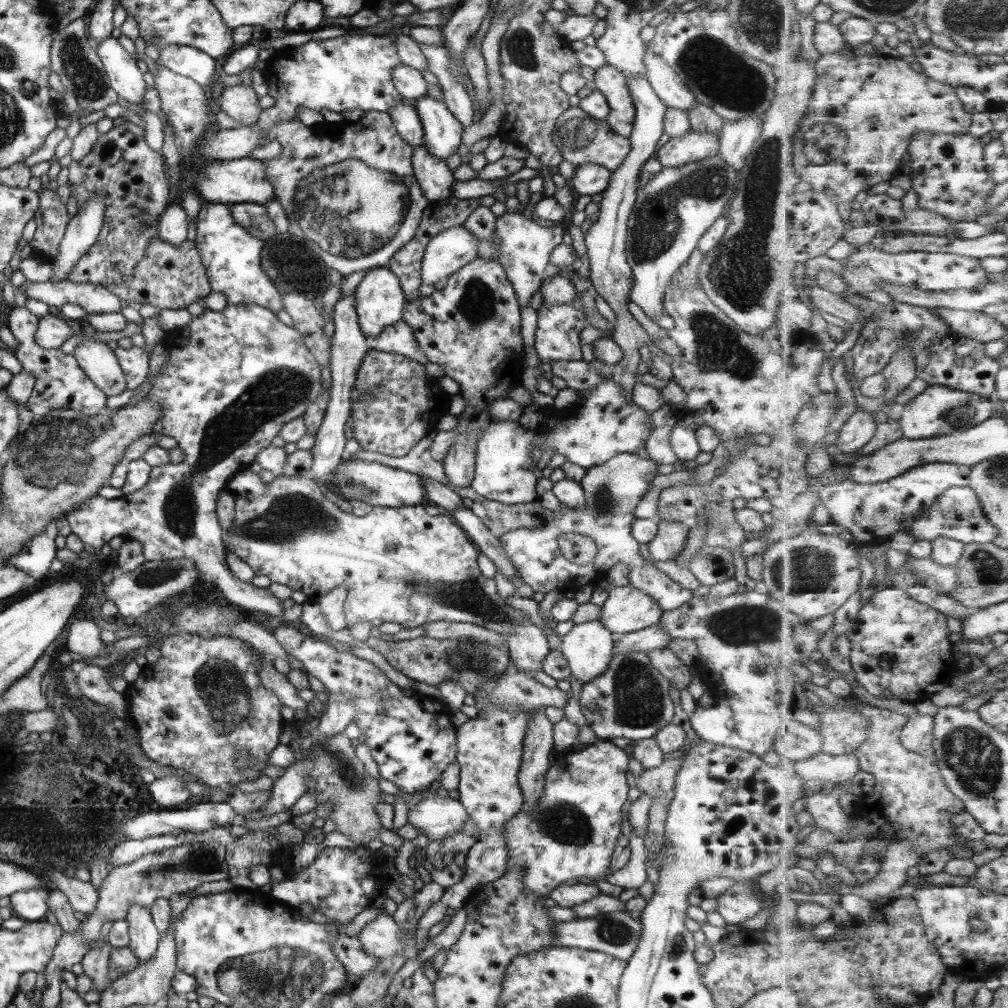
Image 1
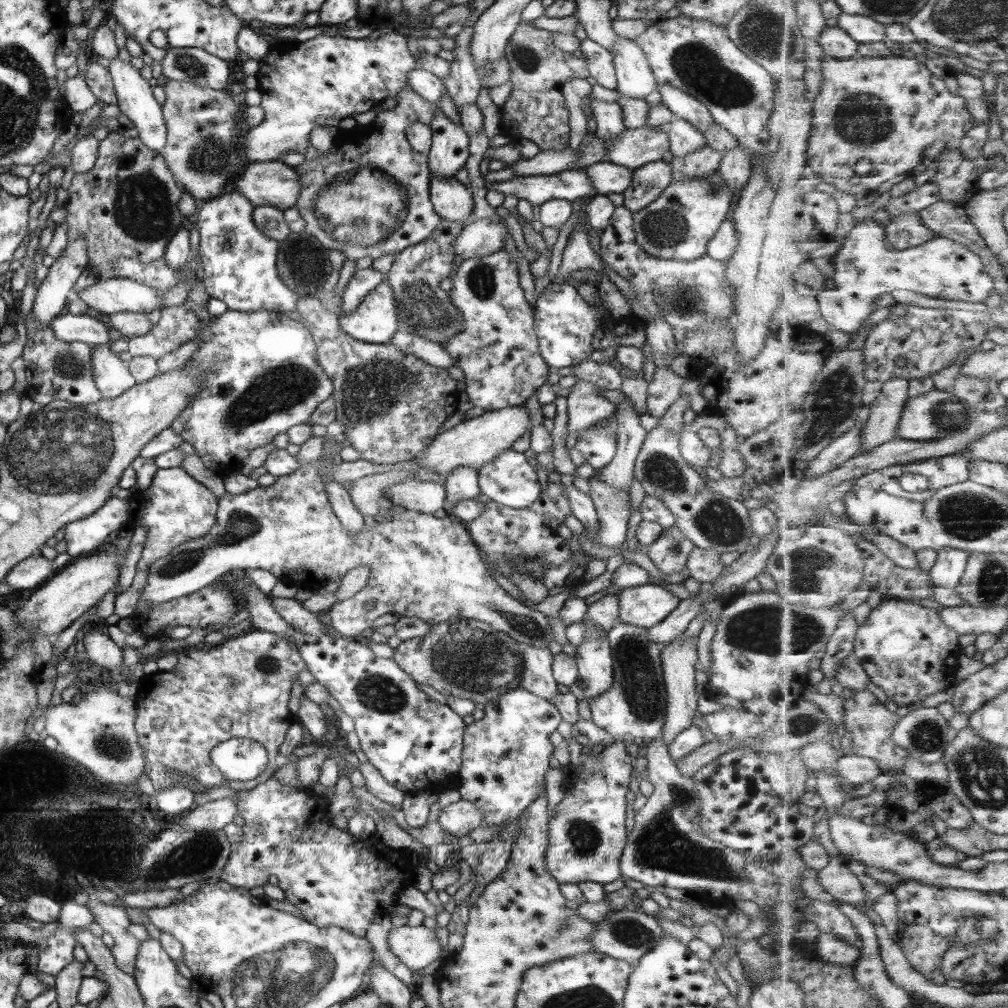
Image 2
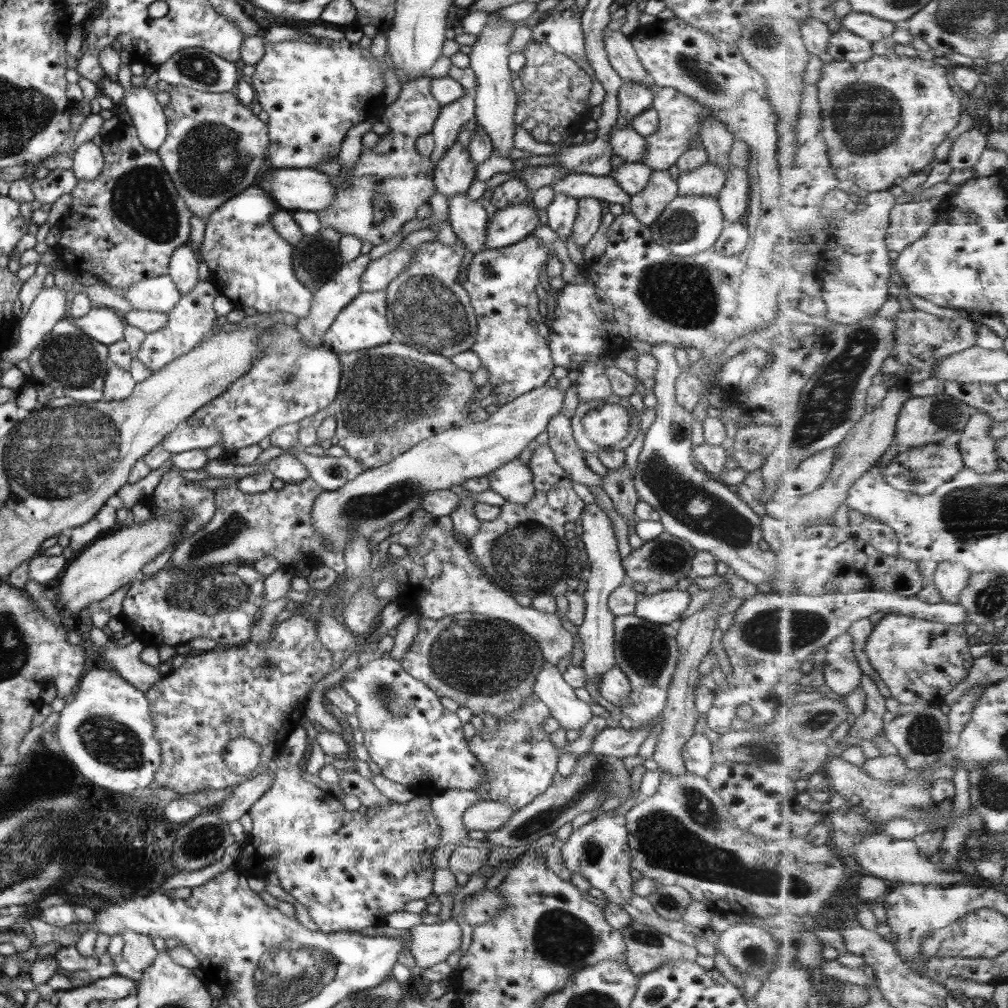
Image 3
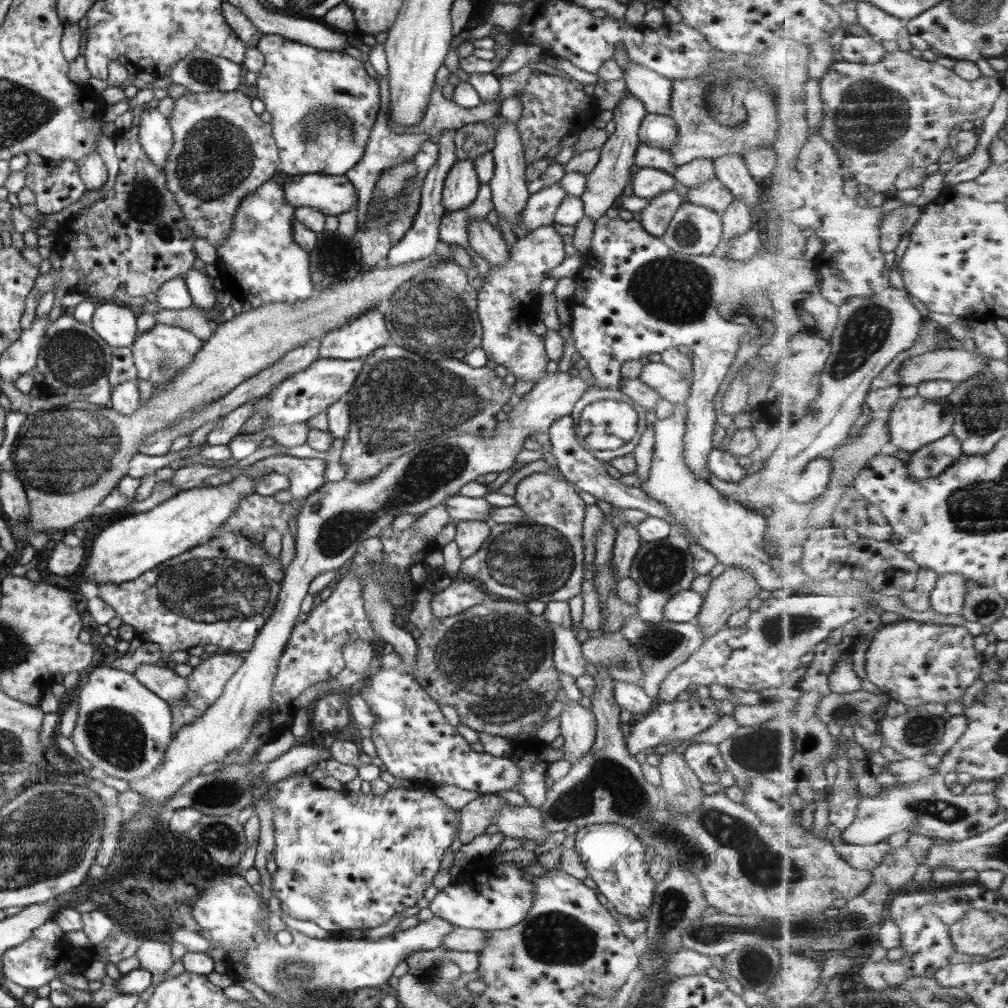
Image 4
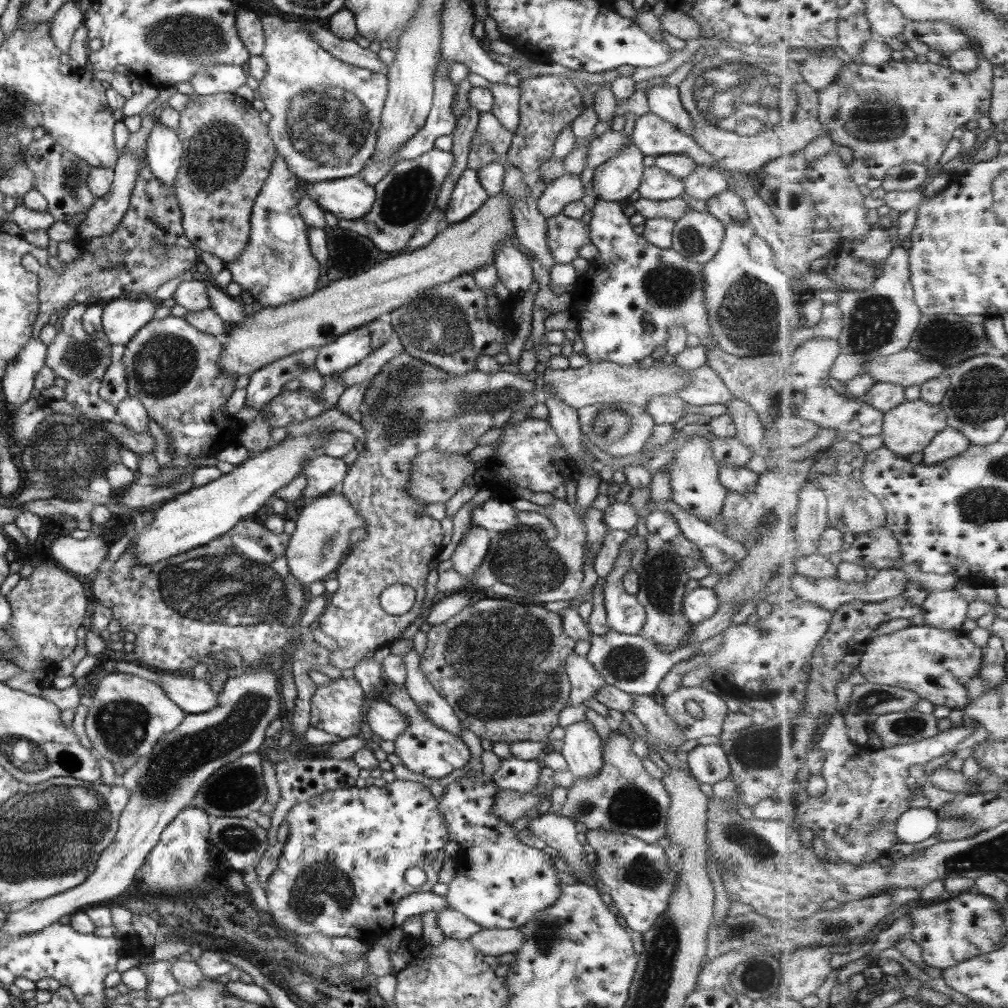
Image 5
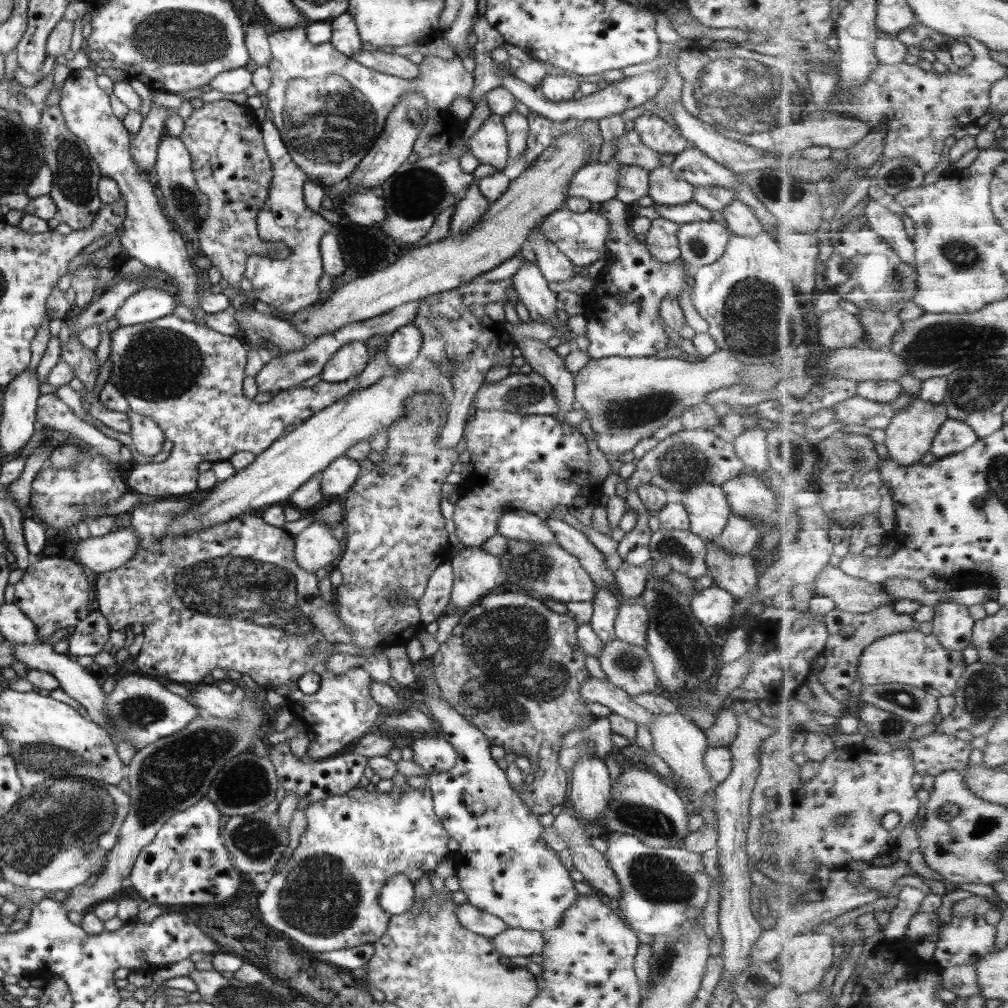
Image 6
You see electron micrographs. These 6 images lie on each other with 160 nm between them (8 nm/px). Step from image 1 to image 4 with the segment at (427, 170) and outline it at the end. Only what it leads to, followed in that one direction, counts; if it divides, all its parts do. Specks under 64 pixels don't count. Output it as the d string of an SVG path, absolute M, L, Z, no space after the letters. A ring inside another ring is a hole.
M485 217L469 219L466 229L467 246L479 254L489 267L503 266L507 262L507 244L500 231L488 223Z

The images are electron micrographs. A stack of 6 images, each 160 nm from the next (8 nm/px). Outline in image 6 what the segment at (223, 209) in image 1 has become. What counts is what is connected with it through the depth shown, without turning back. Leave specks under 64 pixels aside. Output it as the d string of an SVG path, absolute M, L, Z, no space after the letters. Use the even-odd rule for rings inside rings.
M269 120L260 123L262 143L271 163L271 182L261 212L256 216L256 233L262 241L273 242L290 250L287 258L273 259L253 254L247 258L243 278L251 283L252 301L263 302L284 316L291 316L304 307L309 308L320 297L317 287L322 272L320 236L335 226L321 215L311 212L304 205L302 186L307 176L295 166L279 136L275 125Z

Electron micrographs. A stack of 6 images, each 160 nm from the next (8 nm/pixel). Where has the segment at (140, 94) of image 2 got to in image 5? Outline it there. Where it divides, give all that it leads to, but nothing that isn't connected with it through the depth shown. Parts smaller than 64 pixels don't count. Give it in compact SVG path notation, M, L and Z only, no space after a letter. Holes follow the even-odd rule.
M159 122L152 124L146 138L144 156L155 178L172 190L172 184L182 155L182 144L176 131Z

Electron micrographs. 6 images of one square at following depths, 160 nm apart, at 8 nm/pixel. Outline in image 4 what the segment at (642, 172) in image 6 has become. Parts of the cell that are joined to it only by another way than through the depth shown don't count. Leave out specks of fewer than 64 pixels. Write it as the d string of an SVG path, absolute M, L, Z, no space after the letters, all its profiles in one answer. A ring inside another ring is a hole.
M631 93L621 97L616 106L612 109L612 119L615 121L615 130L609 134L607 140L600 148L598 161L592 167L589 174L586 174L586 185L578 196L582 200L582 207L585 216L591 219L591 222L598 221L600 216L605 214L607 208L616 206L617 198L622 194L624 186L629 179L629 166L633 164L633 155L638 143L638 128L641 119L646 115L644 104L636 99Z

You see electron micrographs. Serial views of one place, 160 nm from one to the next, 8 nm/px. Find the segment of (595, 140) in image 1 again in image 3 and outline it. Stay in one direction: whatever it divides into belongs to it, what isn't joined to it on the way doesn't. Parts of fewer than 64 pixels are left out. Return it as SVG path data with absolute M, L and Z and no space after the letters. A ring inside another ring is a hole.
M669 86L657 87L652 93L652 107L656 110L658 125L654 133L644 138L646 147L640 163L651 170L666 170L677 160L681 151L685 150L689 143L701 143L698 138L700 120L714 116L708 112L708 108L701 106L694 98L689 98Z

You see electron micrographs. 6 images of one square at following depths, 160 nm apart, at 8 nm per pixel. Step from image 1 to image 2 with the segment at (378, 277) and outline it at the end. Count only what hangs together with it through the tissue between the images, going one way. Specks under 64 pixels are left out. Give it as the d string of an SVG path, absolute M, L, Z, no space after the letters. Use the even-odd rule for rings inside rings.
M385 278L362 299L350 316L337 318L339 330L351 340L385 345L399 328L395 302Z

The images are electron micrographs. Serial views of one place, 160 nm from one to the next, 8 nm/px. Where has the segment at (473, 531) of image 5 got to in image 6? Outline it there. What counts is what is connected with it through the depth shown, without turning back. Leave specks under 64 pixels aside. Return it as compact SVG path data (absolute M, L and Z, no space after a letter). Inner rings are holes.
M481 547L457 548L449 557L449 564L452 566L453 584L450 592L450 599L447 609L459 611L460 614L470 606L475 605L480 598L489 595L492 591L501 589L504 574L500 570L500 558L487 554Z

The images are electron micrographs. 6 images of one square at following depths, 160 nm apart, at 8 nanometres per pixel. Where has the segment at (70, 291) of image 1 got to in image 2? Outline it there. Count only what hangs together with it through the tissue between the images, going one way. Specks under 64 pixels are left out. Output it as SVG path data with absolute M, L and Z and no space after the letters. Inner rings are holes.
M116 277L111 280L97 279L94 284L77 290L77 295L71 292L71 298L81 300L99 315L119 312L147 314L159 310L161 304L161 295L149 286Z

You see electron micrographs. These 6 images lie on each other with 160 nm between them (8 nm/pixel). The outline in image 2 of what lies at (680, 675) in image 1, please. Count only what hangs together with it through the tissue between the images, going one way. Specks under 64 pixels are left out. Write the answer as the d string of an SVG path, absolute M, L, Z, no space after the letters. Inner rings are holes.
M681 634L669 644L663 646L659 653L663 684L667 693L666 715L661 734L663 746L669 746L675 734L679 734L684 728L691 725L691 719L694 717L693 712L697 710L698 697L693 680L695 670L693 666L698 662L695 650L696 639L691 640Z

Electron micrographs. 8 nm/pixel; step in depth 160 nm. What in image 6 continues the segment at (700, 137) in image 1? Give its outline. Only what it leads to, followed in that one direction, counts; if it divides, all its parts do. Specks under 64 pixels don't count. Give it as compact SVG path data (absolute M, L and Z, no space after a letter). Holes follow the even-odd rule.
M737 198L728 202L720 213L725 220L726 228L737 236L753 238L763 230L753 211Z

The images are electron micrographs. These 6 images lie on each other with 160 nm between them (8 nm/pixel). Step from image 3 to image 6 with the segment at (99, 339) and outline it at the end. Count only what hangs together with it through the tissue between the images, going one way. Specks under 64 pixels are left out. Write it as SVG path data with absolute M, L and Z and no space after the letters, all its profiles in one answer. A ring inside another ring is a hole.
M152 284L125 298L112 319L117 321L119 327L152 322L172 315L175 300L171 287Z

